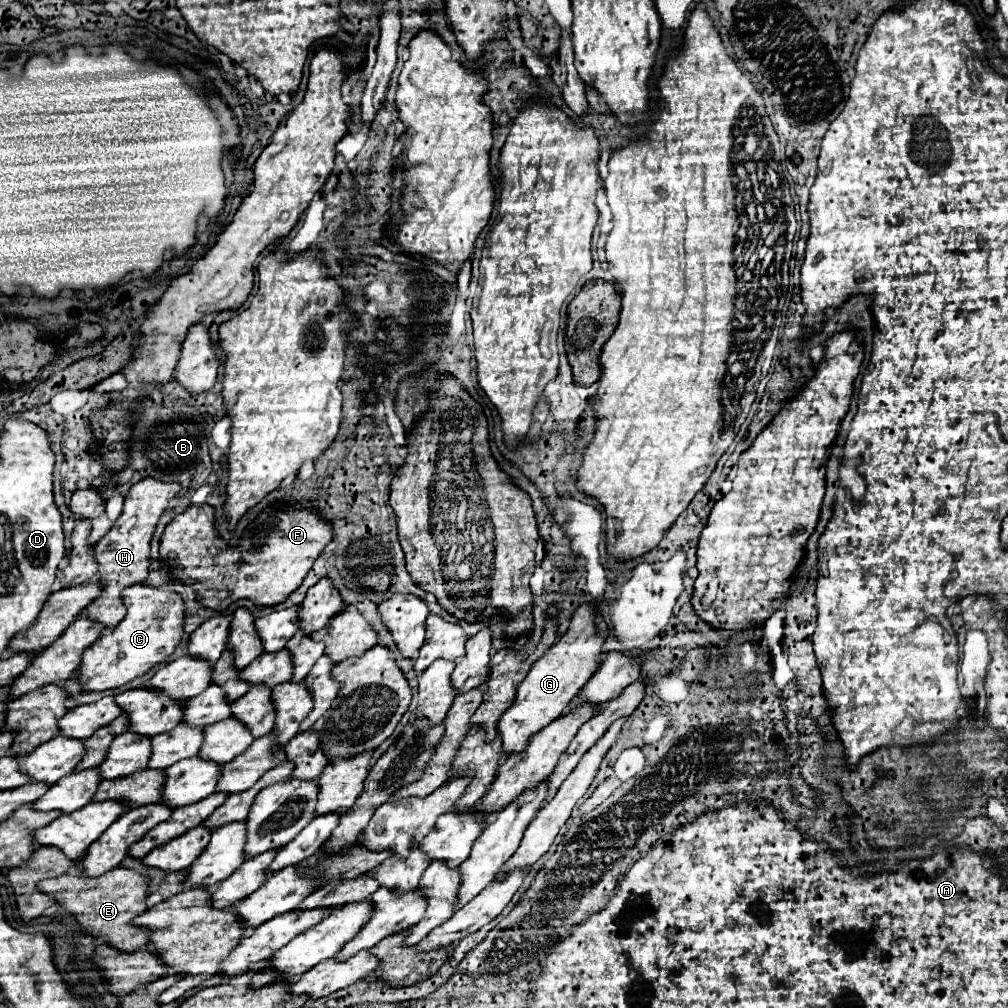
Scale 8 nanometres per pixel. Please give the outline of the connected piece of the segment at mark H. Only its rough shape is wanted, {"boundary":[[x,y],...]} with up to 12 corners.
{"boundary":[[145,476],[95,546],[105,588],[85,608],[117,626],[121,592],[147,580],[151,538],[181,484]]}

